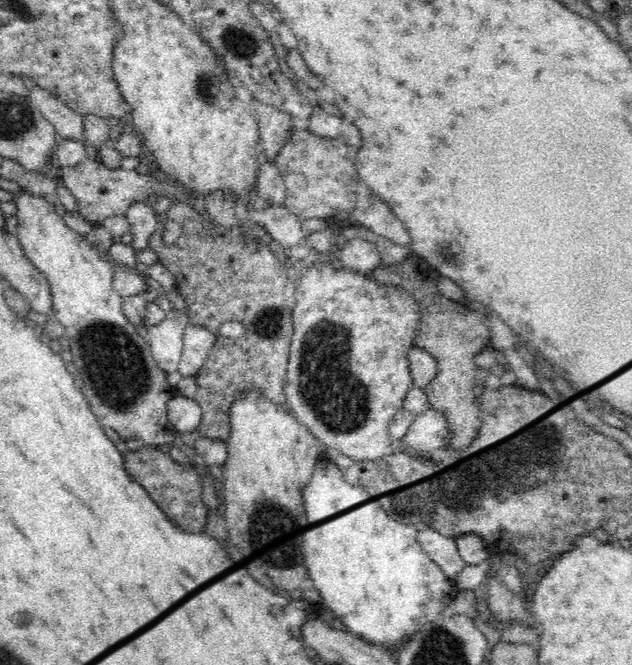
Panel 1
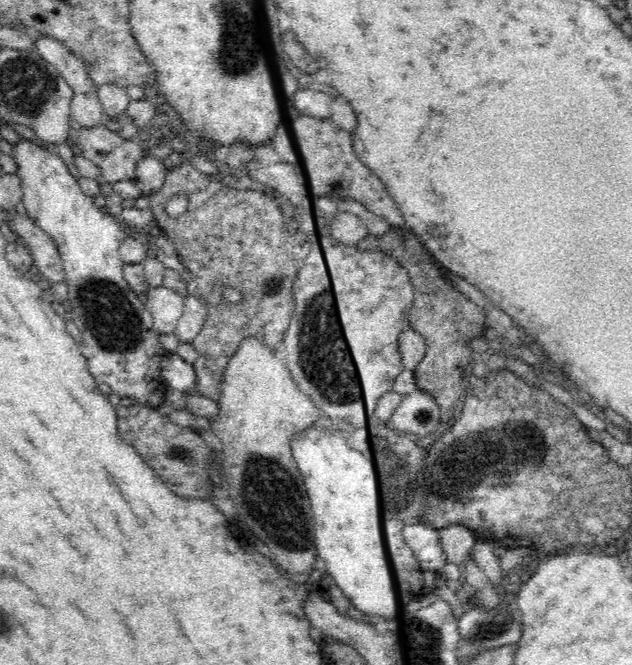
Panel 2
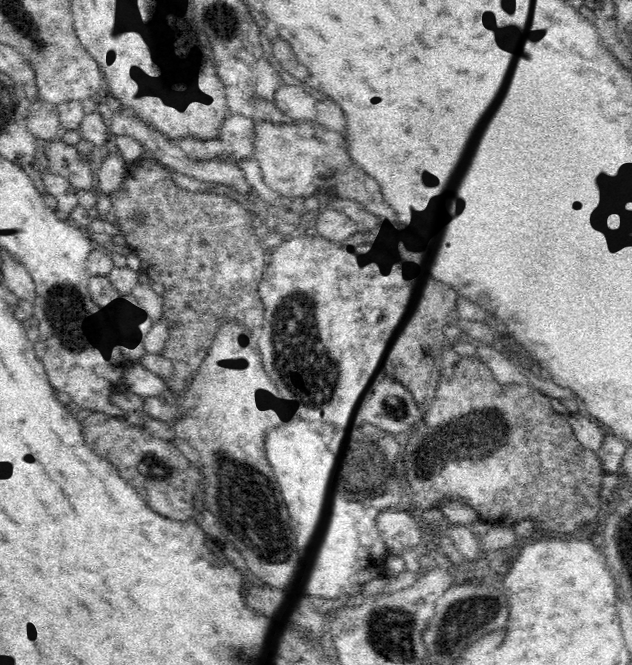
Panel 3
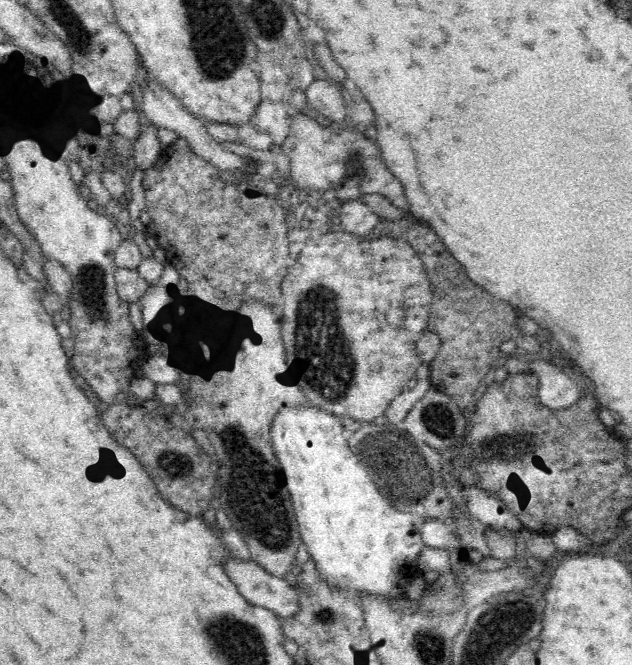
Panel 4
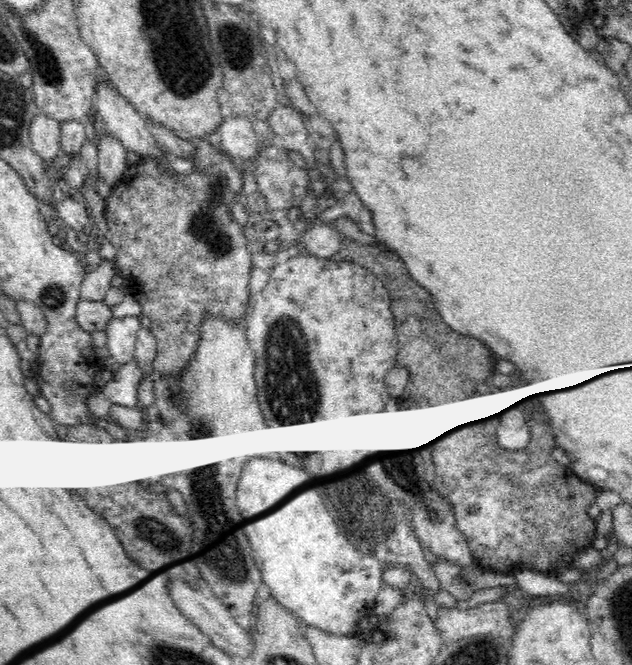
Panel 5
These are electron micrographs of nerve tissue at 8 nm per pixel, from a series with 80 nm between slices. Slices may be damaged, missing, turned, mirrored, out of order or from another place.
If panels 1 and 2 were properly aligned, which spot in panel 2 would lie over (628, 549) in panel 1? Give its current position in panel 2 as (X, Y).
(611, 552)

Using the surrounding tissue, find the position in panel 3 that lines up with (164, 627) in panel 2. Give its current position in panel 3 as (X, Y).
(148, 642)

